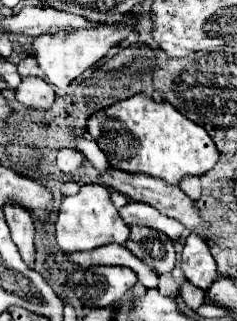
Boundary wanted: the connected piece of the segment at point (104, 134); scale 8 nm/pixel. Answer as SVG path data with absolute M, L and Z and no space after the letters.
M134 95L94 113L88 119L88 133L106 153L112 167L126 173L144 173L170 185L186 175L204 175L218 163L218 149L204 127L180 115L170 103L156 103L148 95Z

